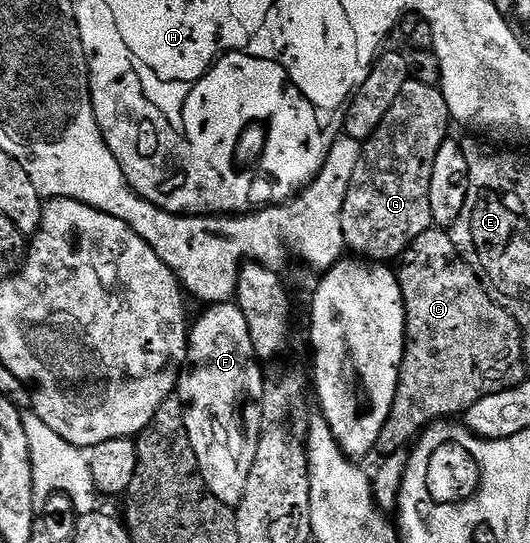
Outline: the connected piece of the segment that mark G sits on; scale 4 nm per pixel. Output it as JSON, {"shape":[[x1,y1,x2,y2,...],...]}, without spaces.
{"shape":[[407,80,400,96,392,100,388,116,380,120,380,128,362,142,362,155,344,196,342,231,347,247,358,253,355,255,383,264,389,258,401,259,412,240,434,226,428,188,436,152,448,141,450,126,450,109,441,89]]}

